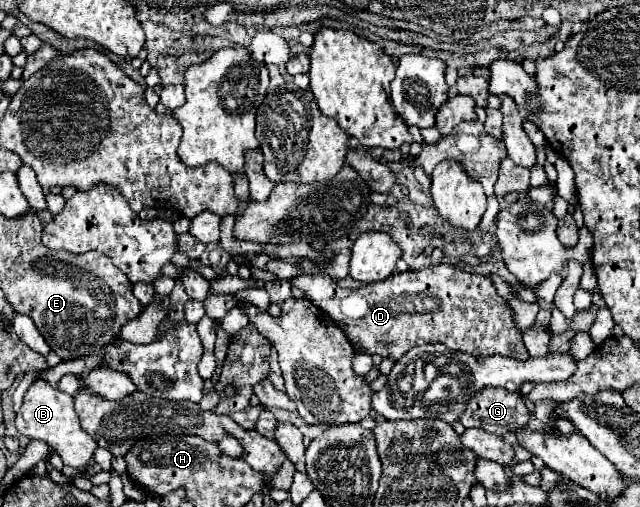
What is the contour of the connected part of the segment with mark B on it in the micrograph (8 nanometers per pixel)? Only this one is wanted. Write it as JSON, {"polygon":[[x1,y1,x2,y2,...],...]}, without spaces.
{"polygon":[[36,380,28,388,24,396,24,404,16,414,16,430,30,440,46,442,50,450,54,450,62,458,64,466,72,466,72,468,84,468,96,450,94,438,88,438,88,434,84,434,84,430,80,428,80,420,74,412,72,396,66,392,54,390,44,380]]}

